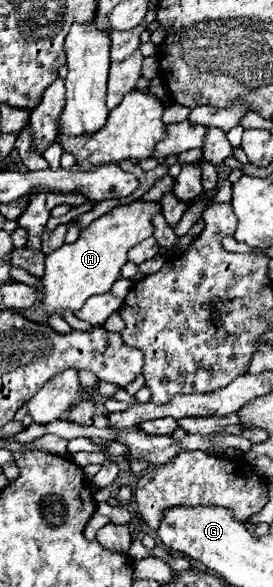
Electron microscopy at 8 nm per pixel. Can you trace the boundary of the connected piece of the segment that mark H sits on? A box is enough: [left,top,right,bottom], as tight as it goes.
[40,200,160,314]

